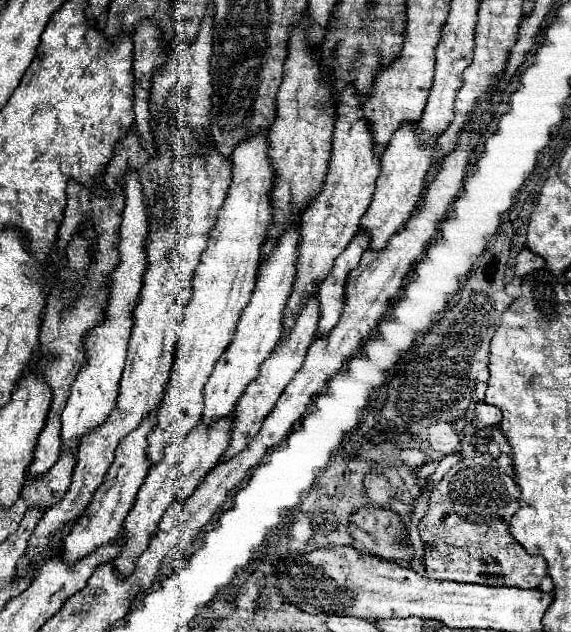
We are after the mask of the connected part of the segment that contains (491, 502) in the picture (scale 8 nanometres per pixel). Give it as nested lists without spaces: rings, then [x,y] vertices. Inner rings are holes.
[[[467,457],[451,467],[441,483],[431,491],[429,509],[419,521],[419,533],[425,549],[427,577],[437,581],[455,581],[455,583],[479,583],[491,587],[525,587],[537,589],[541,579],[547,575],[547,565],[543,557],[527,555],[525,549],[511,537],[509,521],[519,511],[519,487],[505,475],[497,461],[491,457]]]

